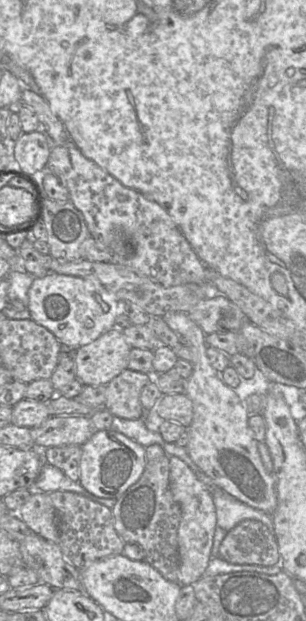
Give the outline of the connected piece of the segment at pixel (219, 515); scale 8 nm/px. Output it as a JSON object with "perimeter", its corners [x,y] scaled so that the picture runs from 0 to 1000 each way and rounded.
{"perimeter":[[[719,784],[696,794],[693,802],[706,821],[706,841],[712,849],[735,855],[752,855],[788,839],[827,836],[869,845],[895,860],[895,844],[886,828],[873,828],[781,807],[729,791]]]}

